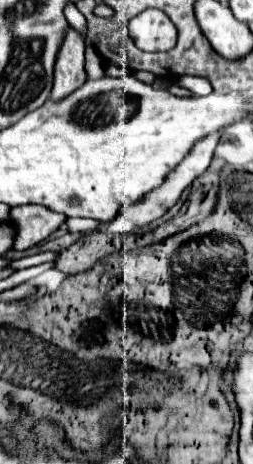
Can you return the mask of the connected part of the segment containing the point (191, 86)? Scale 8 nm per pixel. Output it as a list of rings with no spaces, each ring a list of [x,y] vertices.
[[[179,75],[179,77],[175,77],[175,79],[173,79],[173,83],[175,83],[175,85],[179,85],[179,87],[189,89],[189,91],[191,91],[191,93],[195,93],[195,95],[209,95],[209,93],[213,91],[211,83],[209,83],[207,79],[203,79],[203,77]]]

